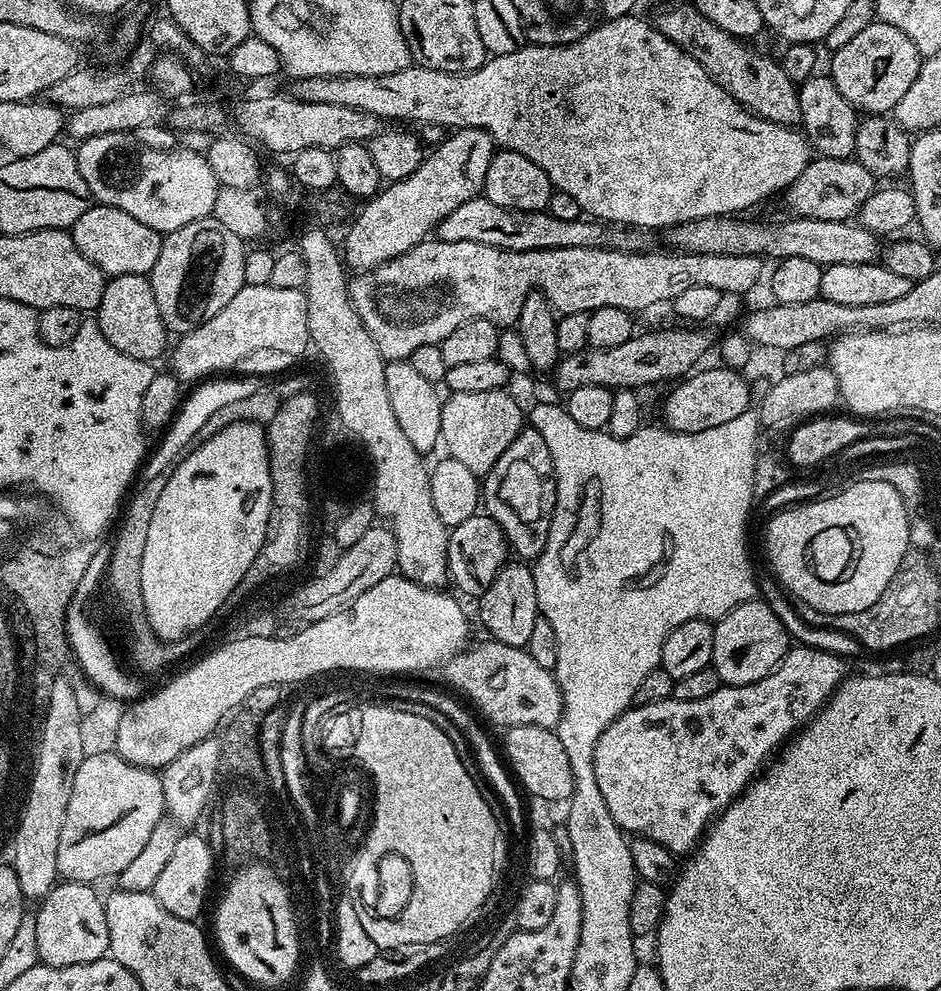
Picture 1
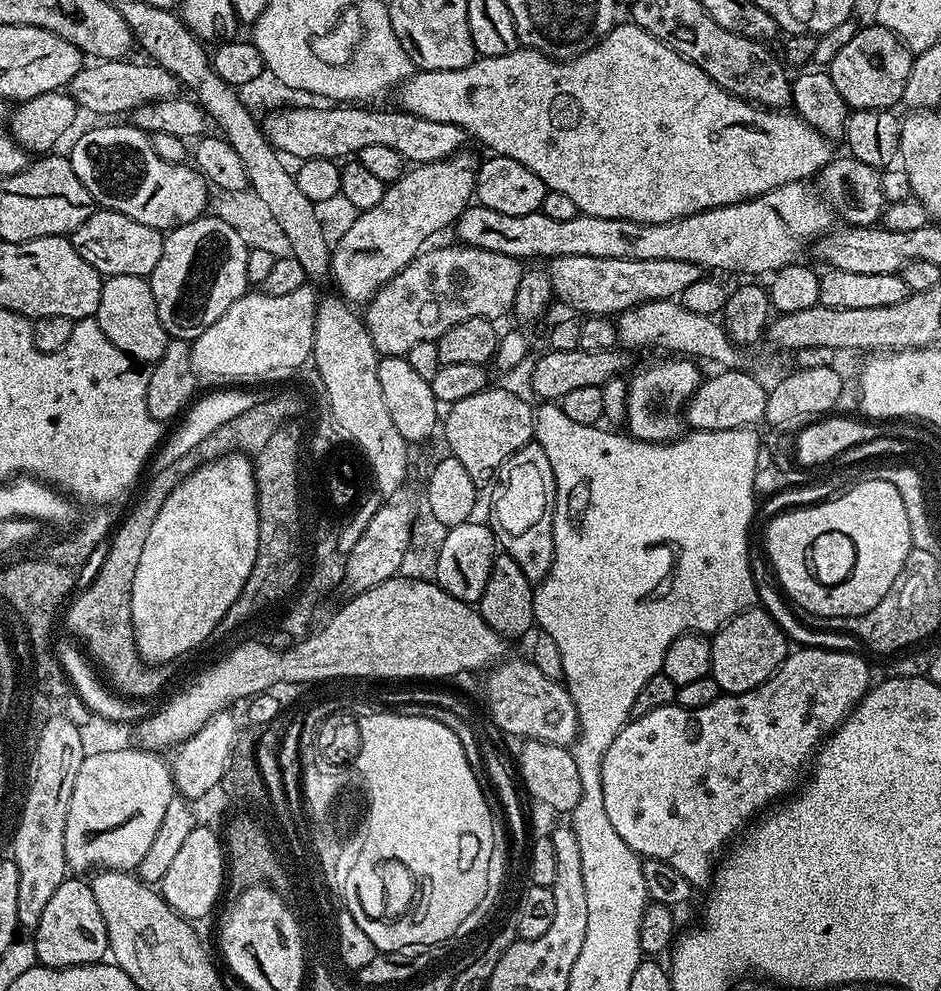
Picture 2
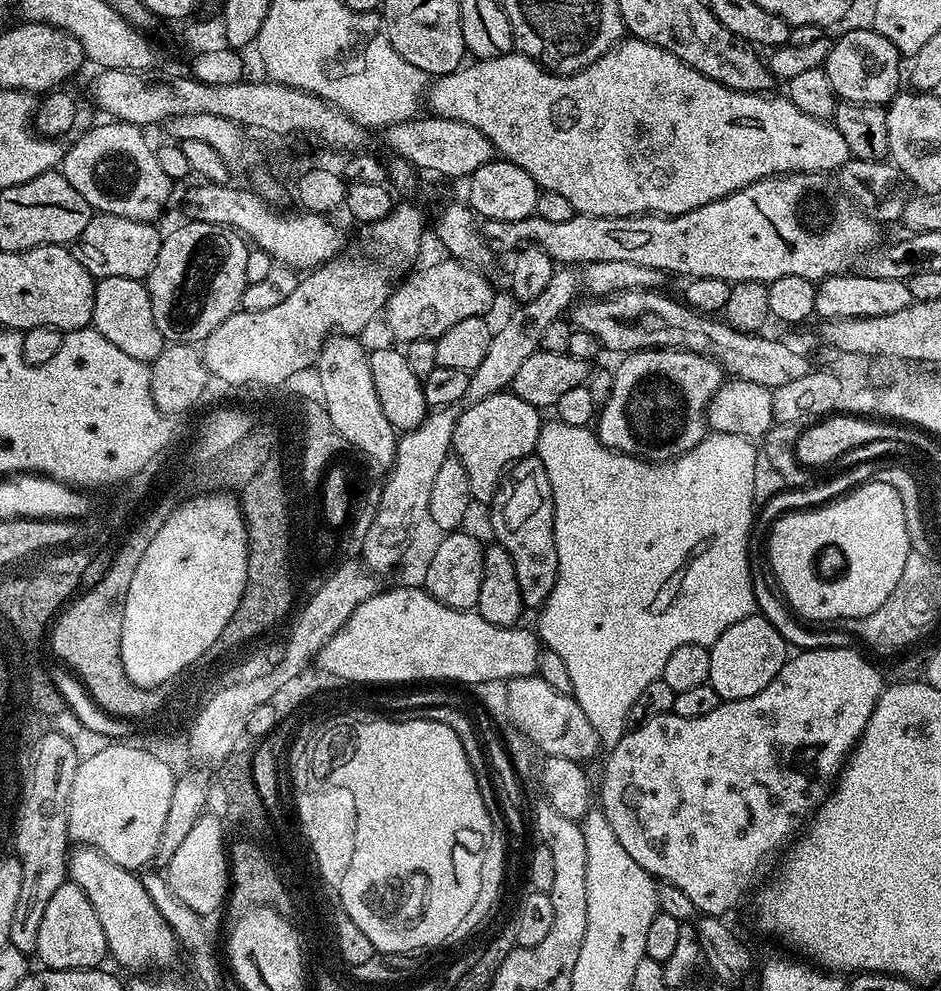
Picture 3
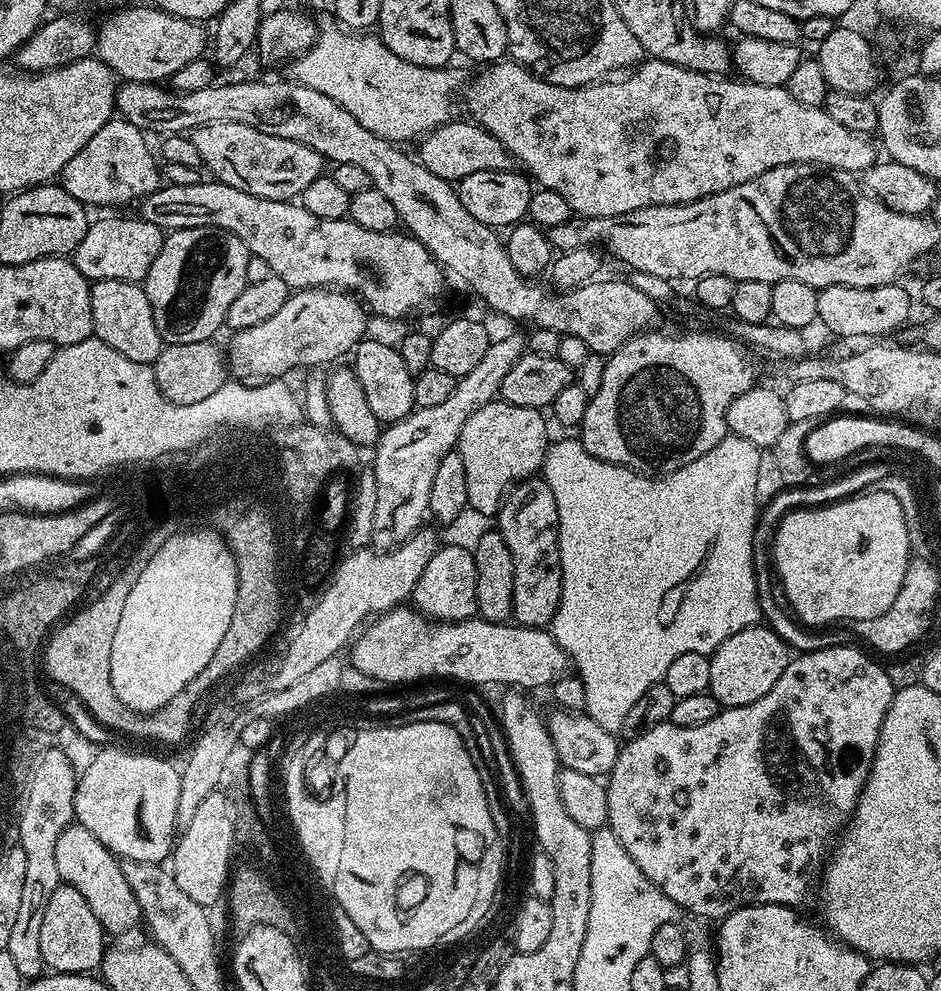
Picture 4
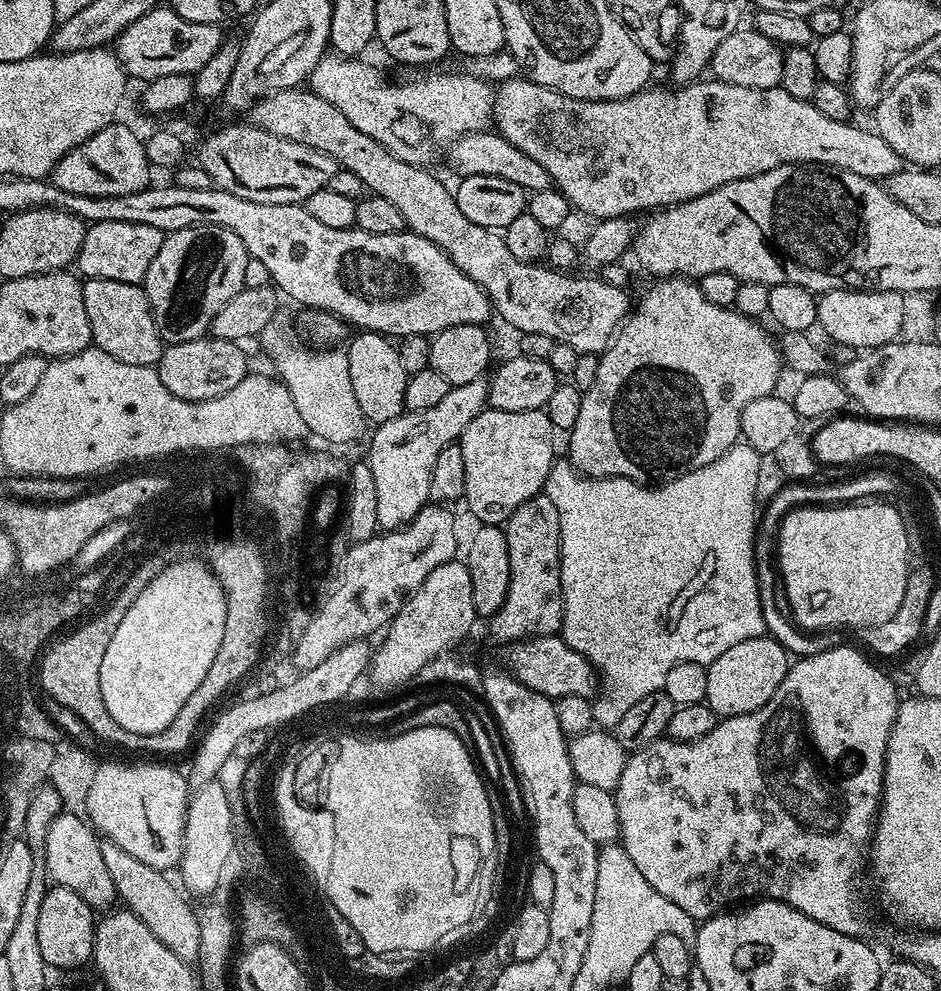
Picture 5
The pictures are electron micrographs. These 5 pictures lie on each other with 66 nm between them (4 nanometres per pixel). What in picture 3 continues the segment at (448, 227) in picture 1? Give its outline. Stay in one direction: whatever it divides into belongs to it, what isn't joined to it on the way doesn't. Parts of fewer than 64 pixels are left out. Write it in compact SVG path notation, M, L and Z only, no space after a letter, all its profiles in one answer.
M788 172L785 176L767 176L721 200L698 206L677 216L581 216L570 222L550 222L535 214L518 222L484 220L482 231L488 247L497 253L515 253L525 244L536 244L552 261L560 266L583 266L594 262L634 262L650 266L665 274L674 272L683 278L722 278L729 282L738 280L763 280L771 282L786 274L798 274L819 282L827 276L841 275L859 261L862 254L877 243L877 221L864 215L853 204L839 183L827 172Z

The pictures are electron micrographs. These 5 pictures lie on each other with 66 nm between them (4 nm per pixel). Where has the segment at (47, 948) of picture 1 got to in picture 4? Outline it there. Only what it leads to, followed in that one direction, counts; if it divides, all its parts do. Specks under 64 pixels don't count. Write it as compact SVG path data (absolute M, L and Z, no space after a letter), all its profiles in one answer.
M61 882L42 914L42 958L52 972L92 974L104 963L104 927L94 918L94 910L74 886Z

